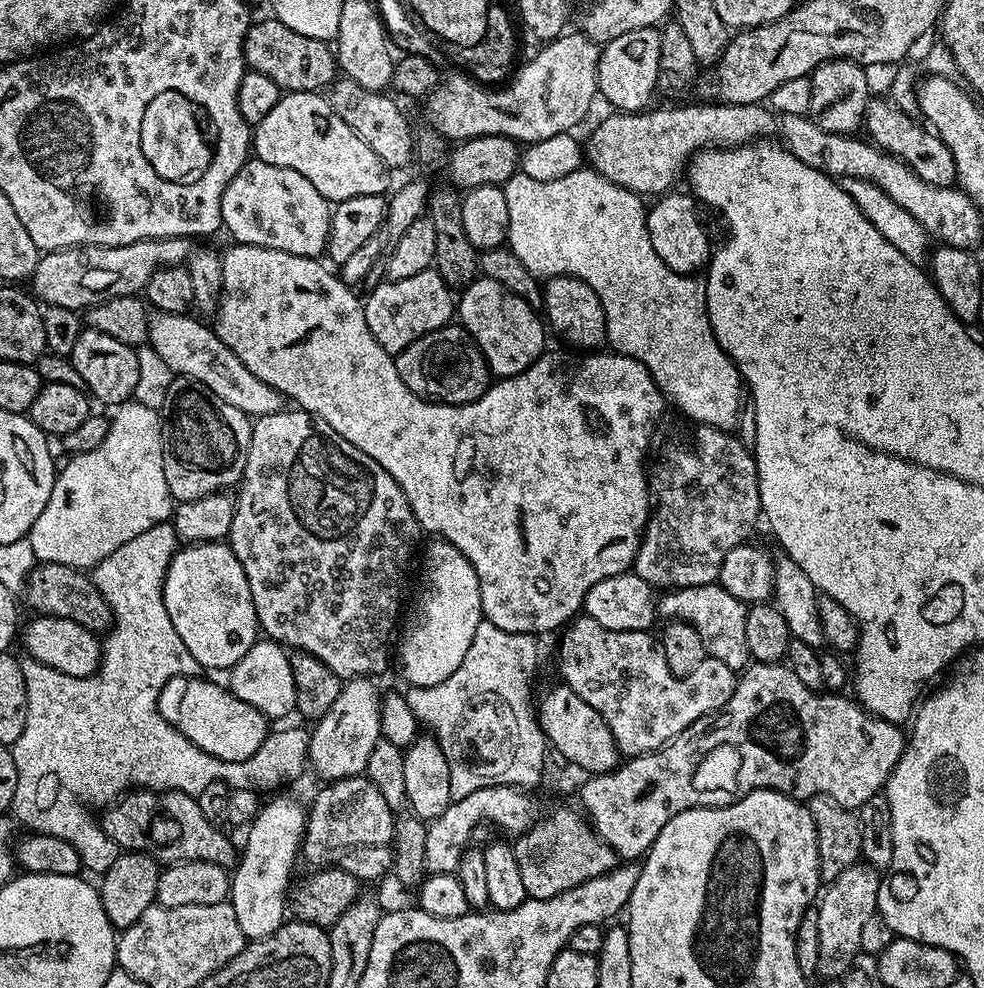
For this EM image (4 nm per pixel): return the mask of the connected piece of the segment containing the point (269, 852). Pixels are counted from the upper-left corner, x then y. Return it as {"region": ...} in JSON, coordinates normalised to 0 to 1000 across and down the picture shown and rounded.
{"region":[[[276,810],[257,828],[248,862],[246,858],[246,869],[235,884],[234,913],[248,948],[273,947],[290,934],[289,915],[291,919],[291,908],[295,903],[293,890],[297,887],[297,874],[293,870],[306,865],[310,837],[310,815],[301,810]]]}

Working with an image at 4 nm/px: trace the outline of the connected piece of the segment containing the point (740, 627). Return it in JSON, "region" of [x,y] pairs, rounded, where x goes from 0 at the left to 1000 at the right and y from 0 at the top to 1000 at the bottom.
{"region":[[[727,589],[725,591],[693,595],[686,600],[687,619],[690,627],[697,629],[713,642],[713,650],[717,654],[721,665],[730,670],[738,670],[746,678],[760,675],[762,665],[758,654],[758,621],[761,612],[756,611],[746,601]]]}

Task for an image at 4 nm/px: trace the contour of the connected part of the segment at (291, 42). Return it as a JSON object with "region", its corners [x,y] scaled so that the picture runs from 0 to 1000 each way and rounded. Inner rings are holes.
{"region":[[[261,19],[252,25],[252,33],[248,36],[249,66],[255,72],[270,75],[270,79],[274,79],[290,94],[325,93],[332,90],[343,77],[338,46],[332,40],[311,38],[311,34],[295,30],[295,26],[283,19],[271,19]]]}

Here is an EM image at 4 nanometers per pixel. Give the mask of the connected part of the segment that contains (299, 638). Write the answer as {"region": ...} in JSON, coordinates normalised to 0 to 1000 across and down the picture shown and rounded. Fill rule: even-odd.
{"region":[[[286,415],[259,422],[254,455],[248,473],[248,485],[242,491],[244,502],[239,503],[240,519],[231,546],[234,548],[236,560],[240,562],[242,569],[246,569],[246,577],[252,586],[263,639],[267,643],[269,640],[273,649],[303,660],[319,662],[319,666],[331,670],[331,674],[335,674],[335,678],[347,686],[378,686],[381,685],[381,680],[390,680],[394,676],[394,651],[397,648],[399,651],[400,641],[409,623],[407,602],[411,599],[411,578],[419,567],[419,558],[423,555],[423,546],[429,543],[429,535],[404,488],[400,488],[400,484],[396,484],[396,480],[392,480],[392,476],[388,476],[388,472],[384,472],[384,468],[380,468],[376,460],[368,460],[364,451],[352,447],[342,437],[335,435],[331,427],[321,424],[314,417],[293,416]]]}

